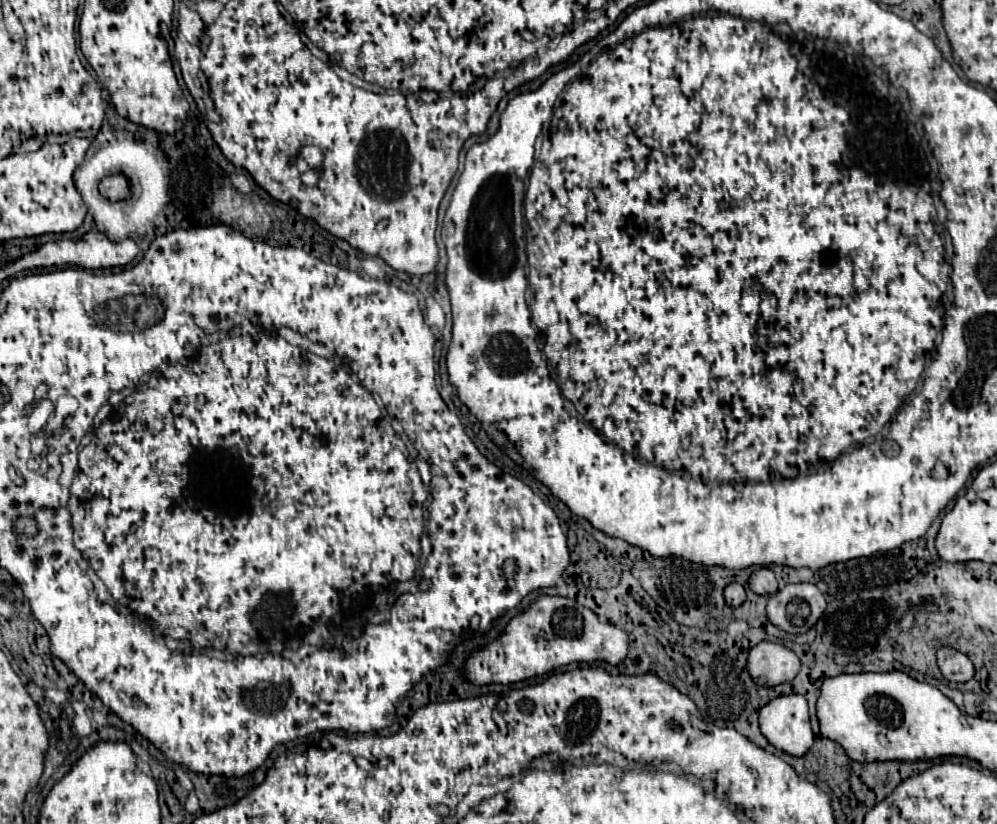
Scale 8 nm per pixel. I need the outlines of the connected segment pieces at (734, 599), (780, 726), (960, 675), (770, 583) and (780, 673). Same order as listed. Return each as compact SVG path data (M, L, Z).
M729 583L725 587L725 601L731 607L739 607L745 601L745 589L739 583Z
M781 695L769 701L759 713L759 725L771 745L795 757L805 755L815 739L803 695Z
M941 647L937 651L937 663L939 663L943 677L947 681L953 681L953 683L965 683L975 673L969 657L953 647Z
M759 567L751 573L749 577L749 587L751 591L759 593L759 595L769 595L777 591L777 579L775 573L769 567Z
M761 641L749 651L747 669L757 685L773 687L791 681L799 673L801 661L785 645Z

